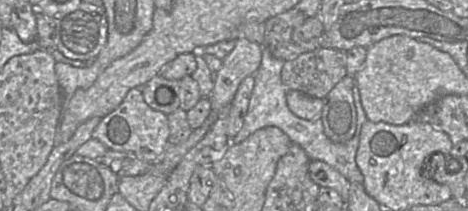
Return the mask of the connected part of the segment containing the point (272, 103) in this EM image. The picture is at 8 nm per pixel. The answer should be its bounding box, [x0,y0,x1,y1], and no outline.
[232,47,368,184]

